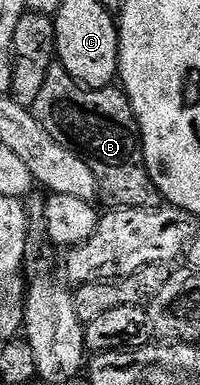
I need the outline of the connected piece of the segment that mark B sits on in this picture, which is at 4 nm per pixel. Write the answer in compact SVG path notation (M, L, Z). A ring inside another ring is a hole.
M54 64L47 72L47 80L43 80L43 88L39 88L39 96L31 109L35 120L39 120L51 140L78 154L89 165L91 172L95 172L100 197L105 197L110 202L110 207L122 210L155 210L162 205L161 193L151 180L145 163L145 149L141 146L137 117L133 114L124 89L111 85L102 90L88 90L86 86L77 85L60 64Z

